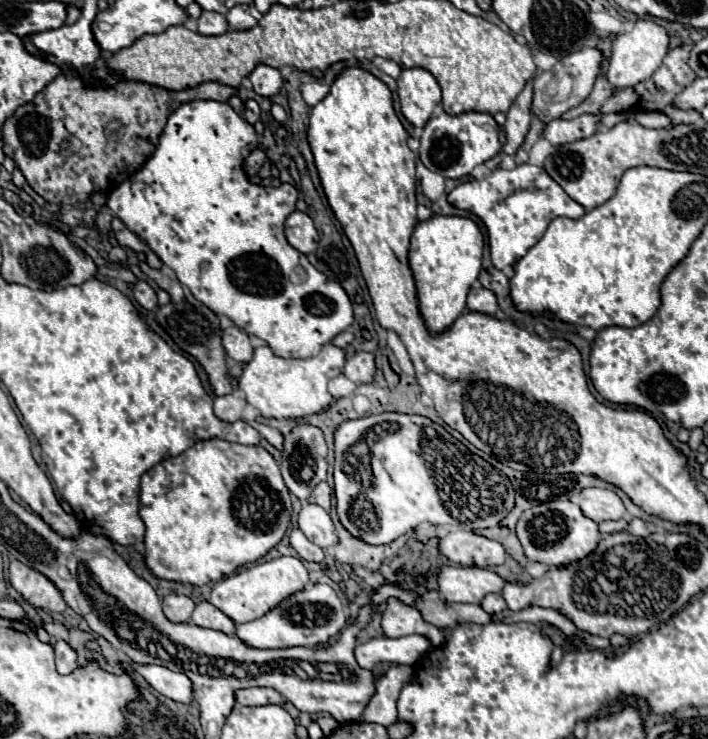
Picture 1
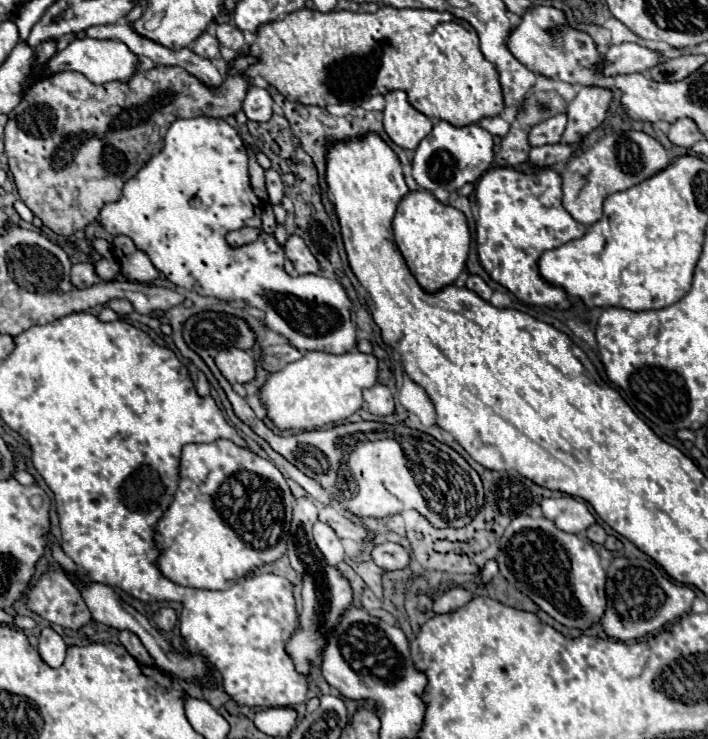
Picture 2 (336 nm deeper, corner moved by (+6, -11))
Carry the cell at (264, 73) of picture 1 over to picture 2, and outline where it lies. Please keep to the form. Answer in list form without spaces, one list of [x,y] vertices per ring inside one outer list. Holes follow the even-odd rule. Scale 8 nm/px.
[[[250,86],[248,94],[244,98],[244,114],[248,116],[248,120],[254,122],[264,122],[272,118],[272,96],[268,94],[266,88],[258,88],[258,86]]]

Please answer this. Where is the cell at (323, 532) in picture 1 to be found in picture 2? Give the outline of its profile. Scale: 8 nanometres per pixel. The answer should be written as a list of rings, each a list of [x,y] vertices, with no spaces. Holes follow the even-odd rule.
[[[324,522],[314,524],[314,542],[330,566],[338,566],[344,560],[344,556],[346,556],[344,548],[328,524],[324,524]]]

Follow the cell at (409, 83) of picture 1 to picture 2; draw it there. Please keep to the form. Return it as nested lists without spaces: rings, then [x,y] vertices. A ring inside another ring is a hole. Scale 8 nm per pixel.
[[[388,92],[384,106],[384,128],[390,140],[402,148],[414,150],[428,132],[432,132],[432,120],[412,108],[406,92]]]

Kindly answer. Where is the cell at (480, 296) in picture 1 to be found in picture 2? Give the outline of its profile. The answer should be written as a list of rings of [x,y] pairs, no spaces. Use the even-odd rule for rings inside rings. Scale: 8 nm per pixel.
[[[470,276],[466,280],[466,288],[472,290],[472,292],[476,292],[482,300],[490,300],[492,298],[492,288],[480,276]]]

